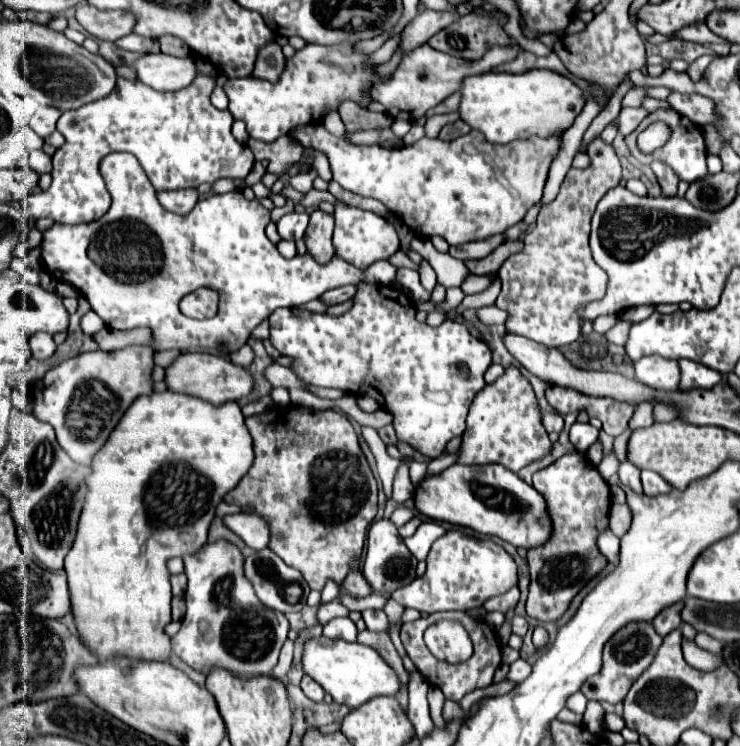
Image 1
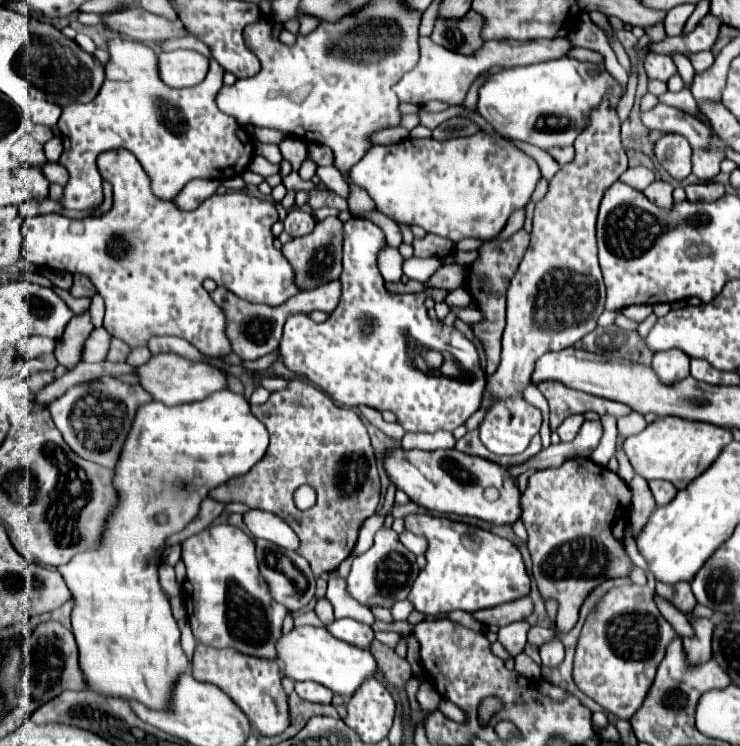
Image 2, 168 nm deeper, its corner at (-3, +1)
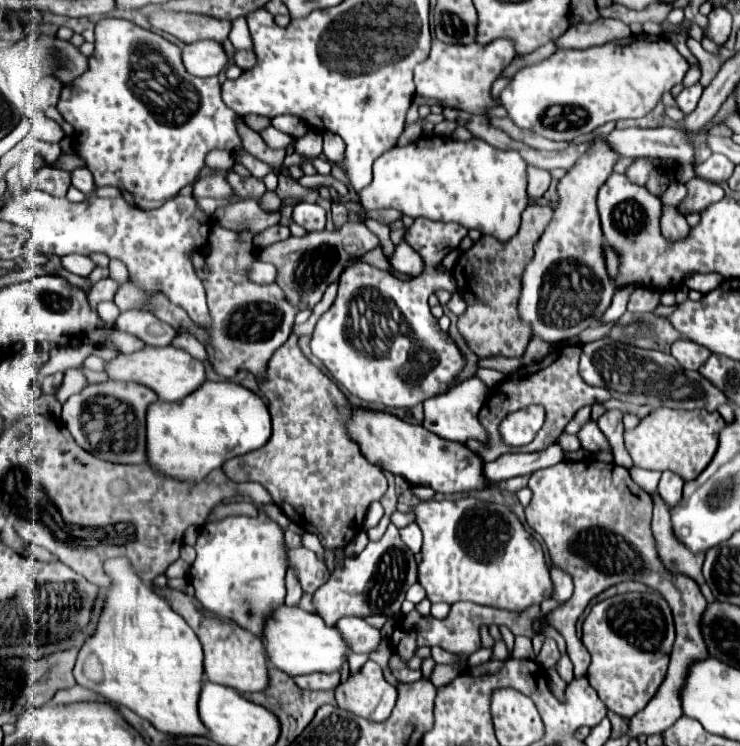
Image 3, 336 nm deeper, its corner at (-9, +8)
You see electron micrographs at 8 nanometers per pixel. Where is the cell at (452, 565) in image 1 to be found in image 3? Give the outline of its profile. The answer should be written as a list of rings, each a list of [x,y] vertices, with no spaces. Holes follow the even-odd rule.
[[[460,498],[460,500],[428,500],[420,502],[416,508],[397,503],[400,512],[414,510],[416,524],[424,534],[422,544],[422,562],[418,566],[418,582],[426,590],[430,602],[454,604],[468,600],[482,606],[492,606],[508,612],[524,612],[532,604],[540,604],[546,598],[552,598],[554,586],[548,574],[546,558],[538,540],[524,530],[518,516],[502,504],[492,504],[478,498]]]

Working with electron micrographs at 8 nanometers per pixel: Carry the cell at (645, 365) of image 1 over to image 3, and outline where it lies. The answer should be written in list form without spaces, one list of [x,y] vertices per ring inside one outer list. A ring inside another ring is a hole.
[[[676,340],[672,344],[672,356],[680,362],[682,368],[698,370],[712,356],[712,352],[690,340]]]

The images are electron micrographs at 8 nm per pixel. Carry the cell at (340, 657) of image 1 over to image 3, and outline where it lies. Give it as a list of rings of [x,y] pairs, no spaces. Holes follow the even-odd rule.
[[[282,604],[282,608],[278,606],[272,612],[272,616],[266,620],[262,642],[268,662],[278,670],[286,672],[288,676],[340,670],[348,654],[348,646],[336,628],[328,628],[318,614],[306,612],[298,606],[288,608],[286,604]]]

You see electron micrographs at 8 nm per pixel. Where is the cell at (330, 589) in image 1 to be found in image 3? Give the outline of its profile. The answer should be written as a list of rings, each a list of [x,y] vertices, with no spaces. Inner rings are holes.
[[[304,532],[302,535],[302,544],[308,549],[314,549],[320,560],[325,561],[324,558],[324,547],[322,546],[319,538],[312,533]]]

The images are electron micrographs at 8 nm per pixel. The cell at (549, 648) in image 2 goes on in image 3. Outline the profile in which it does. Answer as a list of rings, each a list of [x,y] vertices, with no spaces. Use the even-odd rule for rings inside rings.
[[[562,656],[560,662],[556,664],[556,672],[560,674],[560,678],[570,684],[574,680],[574,674],[572,674],[572,664],[570,664],[570,658],[568,656]]]

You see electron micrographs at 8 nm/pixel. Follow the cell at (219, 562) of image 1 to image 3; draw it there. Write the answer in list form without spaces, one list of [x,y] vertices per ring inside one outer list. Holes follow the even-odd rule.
[[[258,510],[256,518],[248,516],[228,516],[220,522],[210,522],[200,528],[200,536],[196,542],[196,560],[190,566],[190,582],[196,590],[198,602],[224,618],[234,620],[238,626],[262,636],[264,630],[264,620],[266,616],[280,604],[284,604],[286,596],[286,586],[284,586],[284,574],[288,568],[286,560],[286,544],[284,544],[284,530],[268,518],[262,510]]]

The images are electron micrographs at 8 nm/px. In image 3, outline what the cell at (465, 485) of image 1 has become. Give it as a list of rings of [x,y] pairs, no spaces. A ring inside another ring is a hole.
[[[352,406],[352,414],[346,420],[346,432],[350,432],[350,440],[360,446],[360,452],[366,456],[366,460],[380,466],[382,470],[402,476],[414,486],[430,486],[440,494],[480,490],[486,486],[482,476],[482,458],[470,452],[464,444],[442,440],[424,426],[408,424],[394,414]]]

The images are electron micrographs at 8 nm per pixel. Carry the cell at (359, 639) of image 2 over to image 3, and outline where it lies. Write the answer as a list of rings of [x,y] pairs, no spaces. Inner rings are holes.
[[[342,618],[336,622],[336,630],[342,632],[342,638],[346,644],[350,644],[352,652],[370,654],[382,640],[380,630],[362,618]]]

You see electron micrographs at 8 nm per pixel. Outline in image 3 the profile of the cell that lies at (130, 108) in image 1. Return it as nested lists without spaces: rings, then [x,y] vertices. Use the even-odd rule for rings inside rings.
[[[102,18],[96,22],[96,28],[94,28],[94,54],[88,58],[88,70],[84,74],[80,74],[70,86],[62,86],[62,94],[60,94],[60,100],[58,100],[58,112],[62,114],[62,118],[74,126],[74,132],[76,132],[76,140],[78,140],[78,154],[86,160],[86,166],[88,170],[92,172],[94,176],[94,182],[96,186],[116,186],[116,188],[122,188],[138,198],[144,198],[144,200],[168,200],[172,198],[180,188],[184,188],[186,184],[190,184],[198,172],[204,168],[204,156],[212,150],[212,148],[226,148],[230,152],[234,152],[242,142],[240,142],[240,136],[236,132],[236,112],[232,112],[220,98],[220,82],[218,78],[198,78],[198,76],[192,76],[184,70],[184,64],[182,64],[182,48],[178,48],[176,44],[168,42],[166,38],[162,38],[160,34],[152,32],[152,30],[146,30],[146,28],[140,28],[136,26],[134,22],[130,20],[122,20],[122,18]]]

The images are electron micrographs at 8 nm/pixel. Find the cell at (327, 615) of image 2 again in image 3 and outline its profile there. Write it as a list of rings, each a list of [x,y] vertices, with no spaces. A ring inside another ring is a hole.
[[[394,524],[388,526],[386,534],[378,542],[370,542],[358,556],[342,558],[342,566],[334,568],[330,580],[318,588],[312,598],[316,612],[322,616],[326,626],[334,626],[342,616],[366,618],[370,614],[392,616],[400,610],[406,590],[416,582],[414,554],[402,544],[400,532]]]

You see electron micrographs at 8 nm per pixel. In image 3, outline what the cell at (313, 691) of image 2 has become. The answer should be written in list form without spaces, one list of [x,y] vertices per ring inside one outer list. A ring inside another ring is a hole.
[[[316,672],[306,676],[294,676],[294,682],[306,690],[334,690],[340,682],[340,672],[332,672],[332,674]]]

